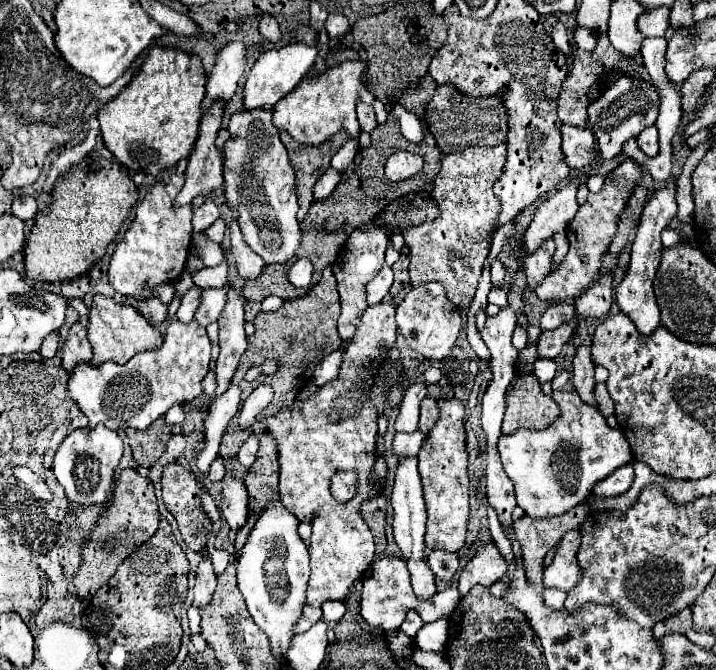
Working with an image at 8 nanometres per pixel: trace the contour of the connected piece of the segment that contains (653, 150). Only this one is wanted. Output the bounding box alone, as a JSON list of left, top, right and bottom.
[637,125,658,158]

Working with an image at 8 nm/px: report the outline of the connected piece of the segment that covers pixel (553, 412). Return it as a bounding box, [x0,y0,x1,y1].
[502,374,560,430]

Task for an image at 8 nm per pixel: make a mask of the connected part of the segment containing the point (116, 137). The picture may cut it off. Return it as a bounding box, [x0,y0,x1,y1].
[98,46,206,174]

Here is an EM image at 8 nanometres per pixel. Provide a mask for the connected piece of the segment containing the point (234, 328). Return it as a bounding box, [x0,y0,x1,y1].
[200,282,248,418]

